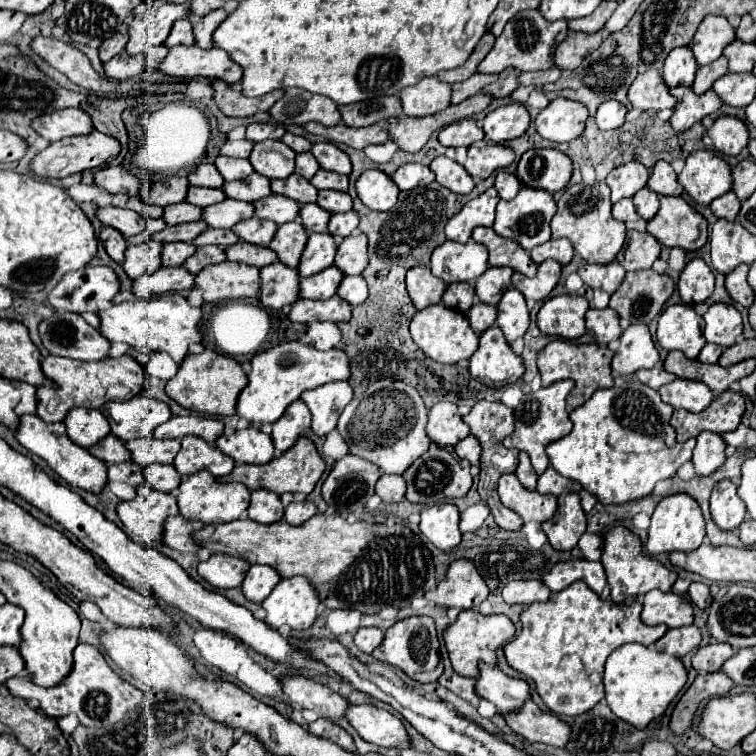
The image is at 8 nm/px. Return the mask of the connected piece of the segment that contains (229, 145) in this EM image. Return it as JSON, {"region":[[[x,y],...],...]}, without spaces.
{"region":[[[236,140],[236,142],[226,142],[222,148],[220,148],[220,154],[222,156],[232,156],[232,158],[248,158],[250,152],[252,152],[252,142],[248,140]]]}

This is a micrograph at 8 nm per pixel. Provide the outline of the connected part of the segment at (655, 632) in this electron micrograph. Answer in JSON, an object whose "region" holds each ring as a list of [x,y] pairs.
{"region":[[[584,582],[552,594],[546,602],[530,604],[520,620],[522,630],[504,646],[504,656],[510,668],[534,680],[538,696],[544,704],[560,716],[578,716],[590,710],[604,698],[604,664],[606,658],[622,644],[638,642],[644,646],[654,644],[666,634],[666,626],[646,626],[640,620],[642,604],[614,604],[600,600]]]}

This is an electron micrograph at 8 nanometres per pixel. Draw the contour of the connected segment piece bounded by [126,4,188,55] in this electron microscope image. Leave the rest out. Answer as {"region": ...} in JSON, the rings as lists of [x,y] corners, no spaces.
{"region":[[[160,4],[148,14],[134,14],[134,20],[128,24],[130,40],[126,44],[126,52],[130,55],[145,54],[148,48],[164,44],[174,20],[186,16],[186,4]]]}

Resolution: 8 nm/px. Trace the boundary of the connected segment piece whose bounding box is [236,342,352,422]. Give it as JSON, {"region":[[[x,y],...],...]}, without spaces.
{"region":[[[284,342],[278,344],[258,356],[252,358],[252,370],[248,374],[248,386],[240,392],[236,414],[250,420],[250,422],[276,422],[282,418],[286,408],[300,398],[304,390],[338,382],[350,380],[350,358],[344,350],[316,350],[314,346],[302,342]]]}

